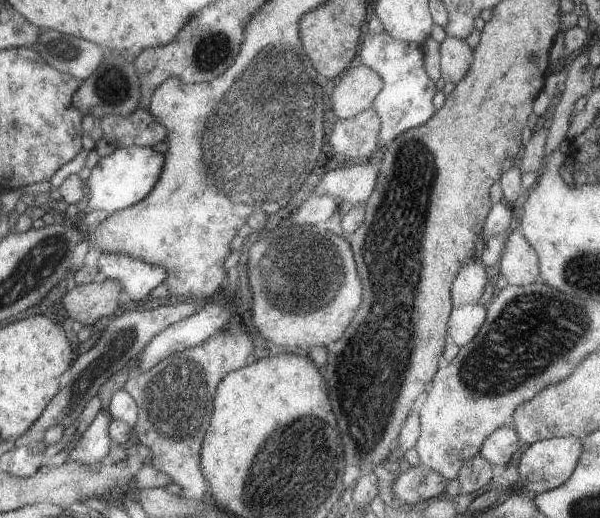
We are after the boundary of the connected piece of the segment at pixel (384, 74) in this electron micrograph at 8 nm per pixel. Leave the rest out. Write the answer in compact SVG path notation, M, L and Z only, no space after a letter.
M387 31L368 33L365 35L357 62L369 66L383 81L381 91L377 93L372 103L372 108L379 117L379 139L375 147L376 159L378 154L395 139L397 135L425 123L435 107L431 103L435 95L435 84L427 76L423 63L422 44L409 43L399 39L393 39Z

